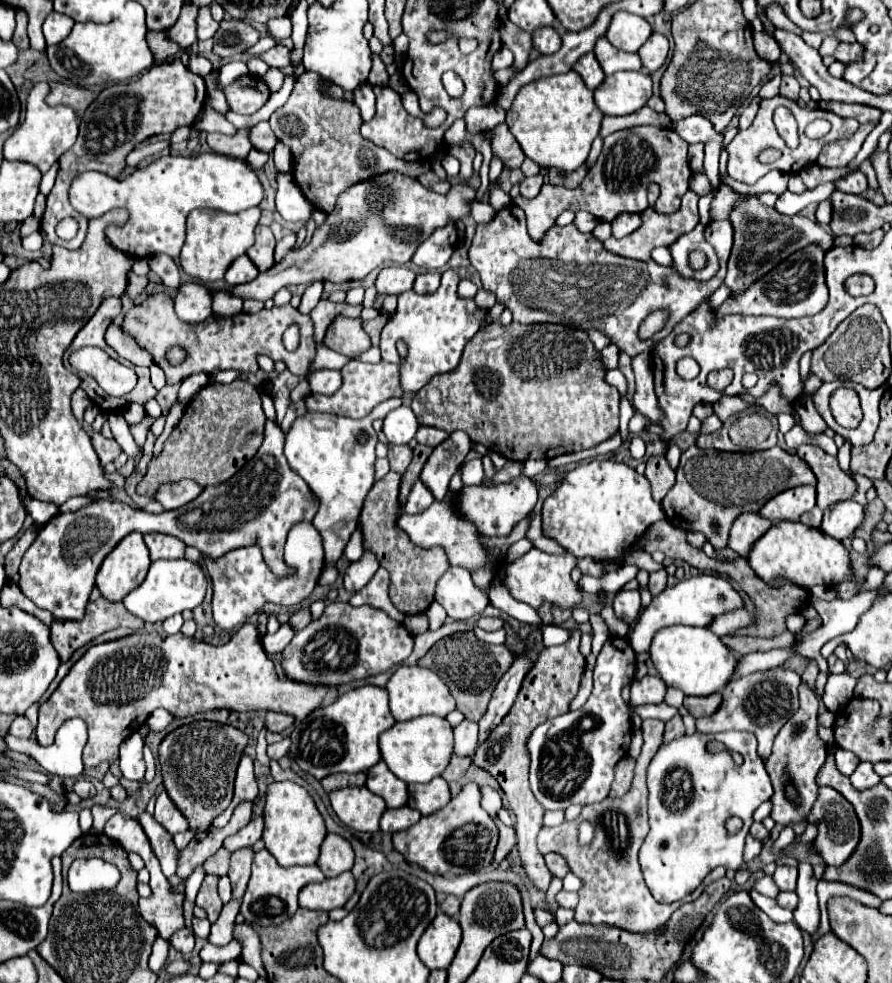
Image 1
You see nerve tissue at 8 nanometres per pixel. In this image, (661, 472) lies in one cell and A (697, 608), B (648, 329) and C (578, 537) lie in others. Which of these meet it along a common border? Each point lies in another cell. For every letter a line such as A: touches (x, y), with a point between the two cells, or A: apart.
A: apart
B: apart
C: touches (651, 490)

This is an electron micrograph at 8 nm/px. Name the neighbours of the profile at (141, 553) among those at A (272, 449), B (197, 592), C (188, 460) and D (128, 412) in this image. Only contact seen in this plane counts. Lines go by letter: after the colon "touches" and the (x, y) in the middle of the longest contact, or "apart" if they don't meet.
A: touches (112, 550)
B: touches (141, 582)
C: apart
D: apart

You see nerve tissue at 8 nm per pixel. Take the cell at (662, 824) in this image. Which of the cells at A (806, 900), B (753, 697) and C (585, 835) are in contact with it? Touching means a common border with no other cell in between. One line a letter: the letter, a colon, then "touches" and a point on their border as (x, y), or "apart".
A: apart
B: touches (737, 730)
C: apart

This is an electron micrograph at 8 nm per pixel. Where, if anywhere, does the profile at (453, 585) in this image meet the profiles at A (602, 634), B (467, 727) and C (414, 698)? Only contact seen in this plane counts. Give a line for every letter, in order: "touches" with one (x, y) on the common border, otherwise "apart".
A: apart
B: apart
C: apart

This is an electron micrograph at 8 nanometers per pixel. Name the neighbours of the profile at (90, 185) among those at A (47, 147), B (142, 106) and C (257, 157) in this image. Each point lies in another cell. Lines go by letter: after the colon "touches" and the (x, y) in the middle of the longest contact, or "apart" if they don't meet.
A: apart
B: touches (74, 178)
C: touches (251, 167)

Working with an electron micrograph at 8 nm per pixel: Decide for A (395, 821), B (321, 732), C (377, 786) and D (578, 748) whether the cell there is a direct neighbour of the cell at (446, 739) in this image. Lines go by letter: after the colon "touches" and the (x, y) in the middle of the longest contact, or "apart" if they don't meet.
A: apart
B: touches (378, 741)
C: touches (394, 773)
D: apart

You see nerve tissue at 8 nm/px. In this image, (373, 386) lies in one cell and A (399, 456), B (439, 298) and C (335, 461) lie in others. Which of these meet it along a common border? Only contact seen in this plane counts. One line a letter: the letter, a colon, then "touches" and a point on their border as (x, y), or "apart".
A: apart
B: touches (397, 372)
C: touches (338, 415)

